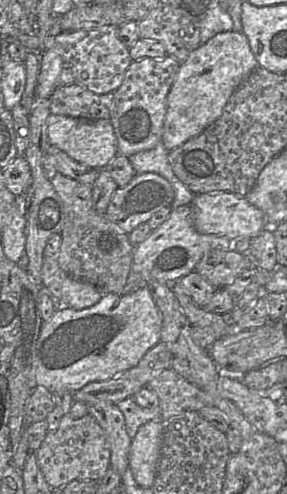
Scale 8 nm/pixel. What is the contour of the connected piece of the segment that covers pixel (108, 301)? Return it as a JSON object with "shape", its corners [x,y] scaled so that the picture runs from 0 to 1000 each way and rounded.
{"shape":[[[505,579],[453,595],[359,595],[355,603],[324,619],[265,628],[223,623],[192,628],[167,650],[150,650],[132,688],[125,692],[118,723],[101,751],[101,785],[118,787],[129,779],[160,783],[178,796],[202,789],[233,789],[247,796],[265,794],[307,775],[369,771],[429,755],[432,751],[474,741],[505,715],[557,690],[564,644],[523,587]]]}

